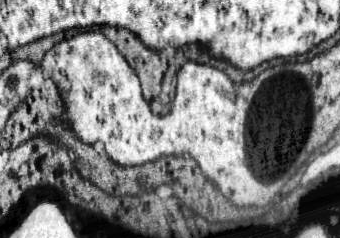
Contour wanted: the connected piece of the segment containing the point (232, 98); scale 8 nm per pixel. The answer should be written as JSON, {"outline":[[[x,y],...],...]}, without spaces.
{"outline":[[[83,32],[57,42],[41,60],[41,70],[63,88],[63,120],[85,144],[103,142],[109,158],[121,166],[137,166],[165,154],[201,152],[201,172],[235,206],[267,206],[285,186],[285,182],[259,180],[247,160],[247,114],[265,74],[237,84],[223,70],[185,62],[177,72],[177,96],[169,114],[157,116],[143,98],[135,70],[101,32]]]}

